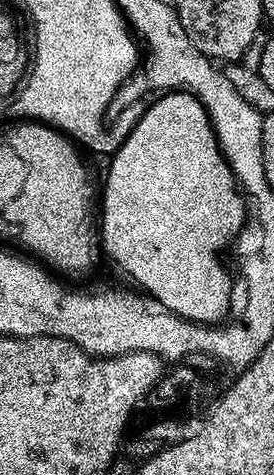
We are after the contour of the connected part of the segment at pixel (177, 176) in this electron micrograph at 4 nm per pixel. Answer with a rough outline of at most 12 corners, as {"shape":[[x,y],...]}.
{"shape":[[193,93],[114,162],[106,245],[161,308],[229,318],[247,198]]}

